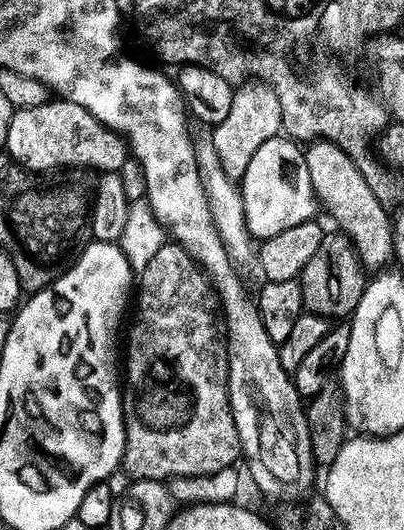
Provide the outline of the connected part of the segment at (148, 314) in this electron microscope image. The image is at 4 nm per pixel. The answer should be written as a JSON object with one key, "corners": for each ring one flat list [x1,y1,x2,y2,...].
{"corners":[[165,244,154,260,146,264,144,274,139,275,134,314,135,310,136,319,131,319,126,334,126,357,122,362,126,424,123,471,133,482,167,483,173,478,214,476,235,467,241,461,242,451,228,391,228,348,222,337,222,307,211,279,183,247]]}

